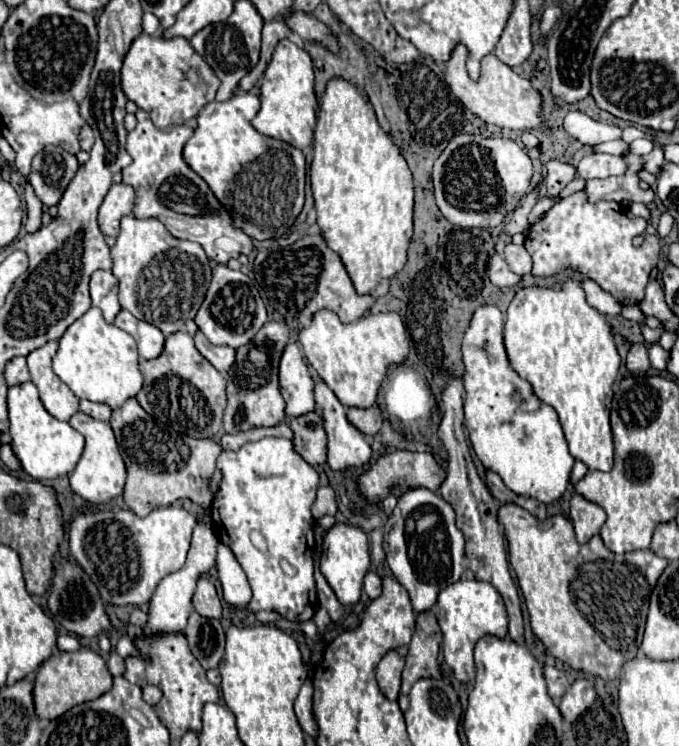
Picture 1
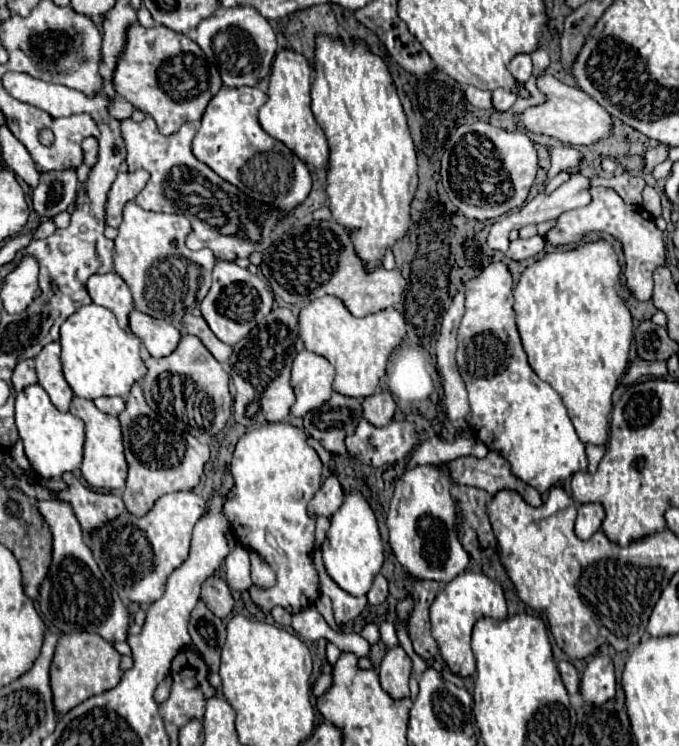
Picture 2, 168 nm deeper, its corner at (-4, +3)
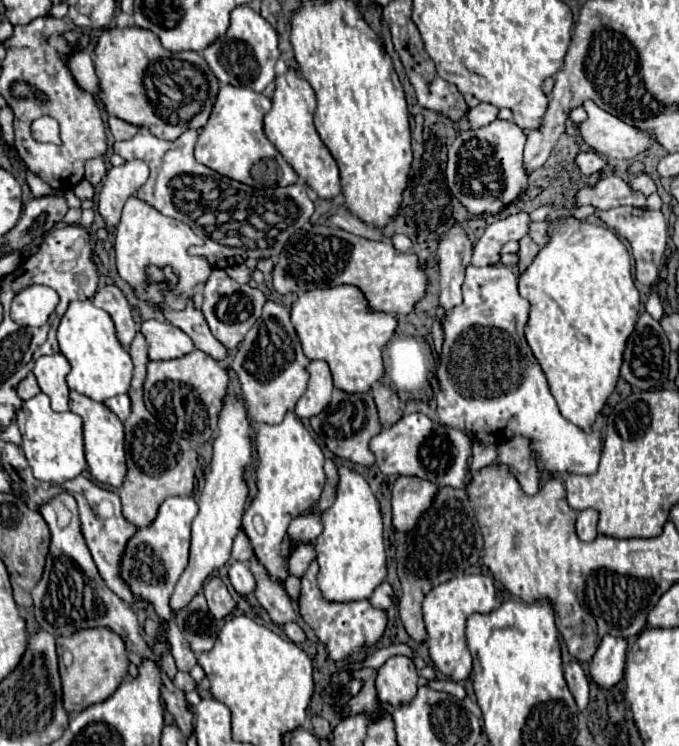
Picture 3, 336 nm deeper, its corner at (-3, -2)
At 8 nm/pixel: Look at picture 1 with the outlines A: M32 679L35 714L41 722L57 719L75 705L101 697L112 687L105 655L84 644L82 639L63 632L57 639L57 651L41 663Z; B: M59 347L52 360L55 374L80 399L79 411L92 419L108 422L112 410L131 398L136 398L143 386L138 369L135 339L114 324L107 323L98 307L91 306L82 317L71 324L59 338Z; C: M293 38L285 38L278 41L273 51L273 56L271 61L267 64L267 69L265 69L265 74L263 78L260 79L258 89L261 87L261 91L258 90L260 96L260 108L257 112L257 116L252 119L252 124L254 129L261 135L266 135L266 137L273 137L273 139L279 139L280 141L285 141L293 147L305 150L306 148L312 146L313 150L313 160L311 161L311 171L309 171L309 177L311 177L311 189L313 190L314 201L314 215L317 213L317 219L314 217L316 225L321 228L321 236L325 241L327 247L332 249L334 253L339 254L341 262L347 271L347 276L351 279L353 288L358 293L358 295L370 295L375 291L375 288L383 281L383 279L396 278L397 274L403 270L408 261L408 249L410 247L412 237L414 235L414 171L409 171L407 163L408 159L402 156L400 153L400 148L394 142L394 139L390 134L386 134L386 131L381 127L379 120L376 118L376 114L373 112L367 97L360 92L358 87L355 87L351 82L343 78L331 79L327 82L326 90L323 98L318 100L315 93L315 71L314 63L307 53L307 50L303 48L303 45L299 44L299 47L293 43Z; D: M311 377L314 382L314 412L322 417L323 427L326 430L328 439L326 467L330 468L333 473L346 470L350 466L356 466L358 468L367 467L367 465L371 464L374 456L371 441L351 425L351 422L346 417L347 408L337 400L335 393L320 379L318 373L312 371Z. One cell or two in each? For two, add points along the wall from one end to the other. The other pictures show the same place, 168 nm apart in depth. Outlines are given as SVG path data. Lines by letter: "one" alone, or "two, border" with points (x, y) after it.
A: two, border (83, 643), (77, 650), (57, 651)
B: two, border (80, 400), (84, 398), (95, 402), (102, 402), (112, 409)
C: two, border (319, 101), (315, 114), (313, 137), (311, 139), (312, 145)
D: one

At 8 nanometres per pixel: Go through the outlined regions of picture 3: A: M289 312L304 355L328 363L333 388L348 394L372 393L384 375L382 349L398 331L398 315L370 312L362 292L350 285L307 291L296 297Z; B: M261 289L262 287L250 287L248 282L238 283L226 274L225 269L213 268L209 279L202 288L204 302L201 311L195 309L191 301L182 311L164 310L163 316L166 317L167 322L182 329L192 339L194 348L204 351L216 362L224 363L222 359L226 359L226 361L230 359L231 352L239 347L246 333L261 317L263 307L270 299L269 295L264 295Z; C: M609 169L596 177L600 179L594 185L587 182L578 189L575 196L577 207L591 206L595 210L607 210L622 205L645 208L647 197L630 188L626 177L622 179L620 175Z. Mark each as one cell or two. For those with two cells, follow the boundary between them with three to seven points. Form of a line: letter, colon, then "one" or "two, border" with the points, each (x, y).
A: one
B: two, border (201, 311), (209, 331), (231, 351)
C: one

